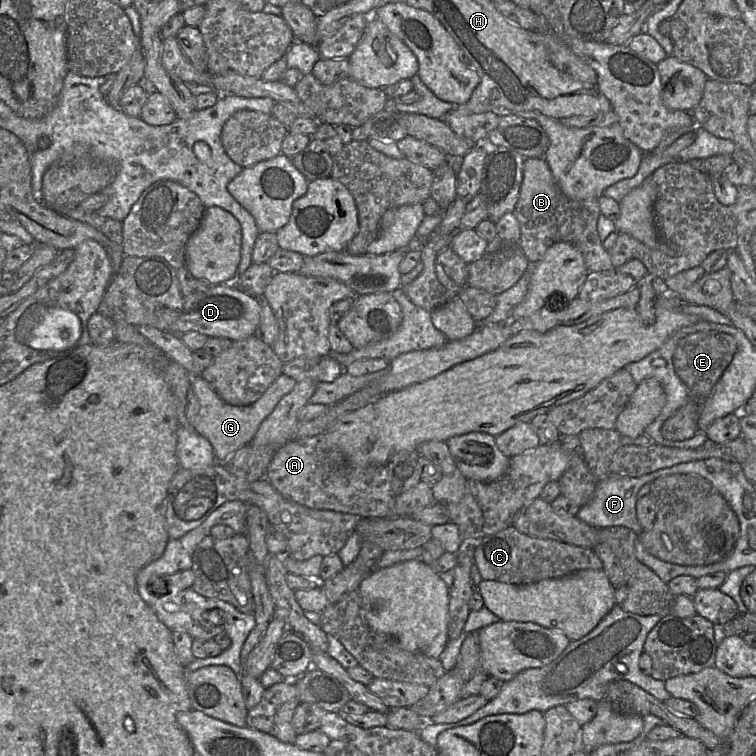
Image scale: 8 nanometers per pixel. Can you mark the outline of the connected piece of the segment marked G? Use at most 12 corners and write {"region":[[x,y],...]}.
{"region":[[281,374],[256,402],[235,406],[202,376],[196,432],[224,463],[250,444],[260,424],[293,390]]}

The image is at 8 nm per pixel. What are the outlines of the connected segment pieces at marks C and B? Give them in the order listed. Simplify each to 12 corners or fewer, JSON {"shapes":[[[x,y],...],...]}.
{"shapes":[[[512,525],[475,541],[483,580],[528,585],[603,568],[592,549]],[[544,158],[525,159],[513,214],[530,266],[554,243],[589,272],[614,270],[599,198],[564,195]]]}

